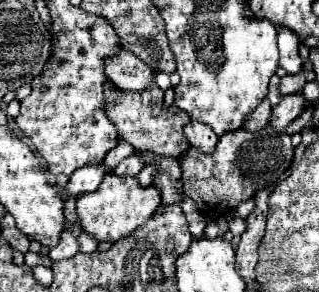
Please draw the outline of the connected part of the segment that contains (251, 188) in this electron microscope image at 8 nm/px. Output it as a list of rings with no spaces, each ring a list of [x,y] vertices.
[[[237,130],[219,138],[213,154],[203,154],[197,148],[189,148],[179,158],[183,170],[183,190],[205,214],[227,214],[237,210],[239,202],[251,200],[259,190],[277,186],[293,162],[295,146],[289,134],[283,132],[247,132]]]

